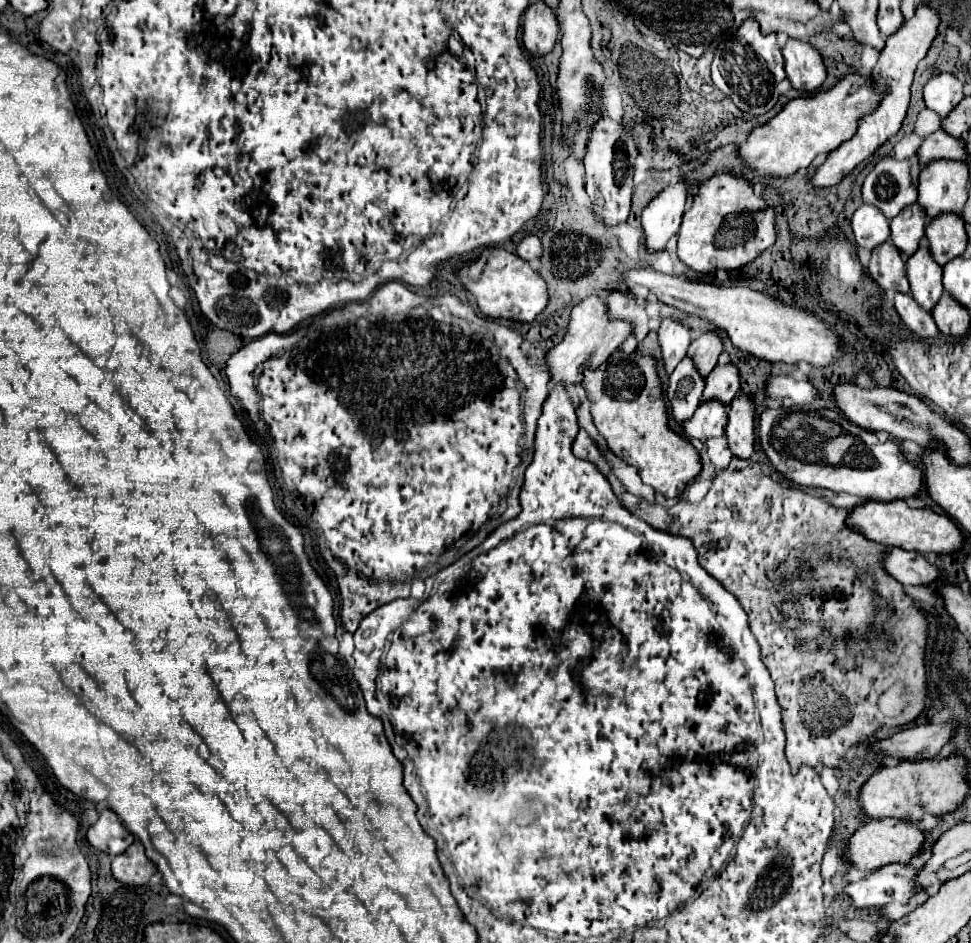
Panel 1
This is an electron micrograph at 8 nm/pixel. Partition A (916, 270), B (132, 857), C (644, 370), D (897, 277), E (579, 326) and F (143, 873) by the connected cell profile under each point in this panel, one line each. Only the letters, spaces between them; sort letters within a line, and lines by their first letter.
A
B F
C
D
E

